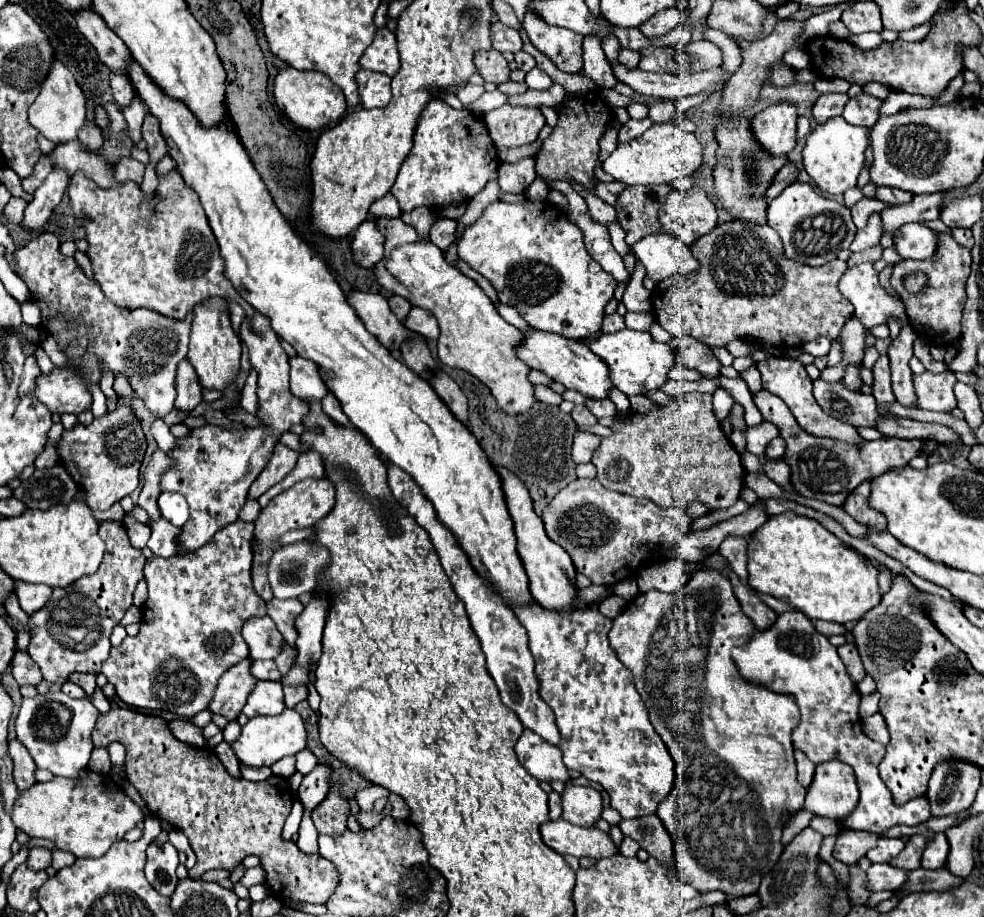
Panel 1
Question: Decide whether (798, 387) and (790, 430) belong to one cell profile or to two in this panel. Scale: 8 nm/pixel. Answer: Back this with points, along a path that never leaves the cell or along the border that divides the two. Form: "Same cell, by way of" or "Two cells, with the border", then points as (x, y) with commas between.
Two cells, with the border (763, 389), (781, 398), (789, 407), (799, 426), (809, 432), (809, 434), (833, 438), (833, 440), (855, 446), (864, 445), (866, 441)

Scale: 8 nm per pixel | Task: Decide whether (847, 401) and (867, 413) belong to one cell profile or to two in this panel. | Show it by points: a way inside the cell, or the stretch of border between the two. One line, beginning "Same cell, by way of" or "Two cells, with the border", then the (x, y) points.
Same cell, by way of (858, 407)

